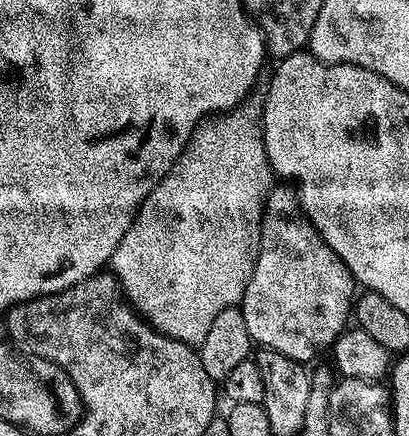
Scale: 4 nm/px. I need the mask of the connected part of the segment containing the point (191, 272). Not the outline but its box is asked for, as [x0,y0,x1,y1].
[109,104,273,348]

